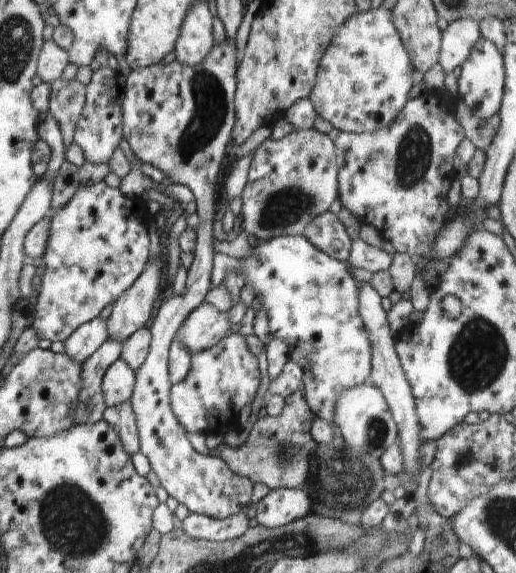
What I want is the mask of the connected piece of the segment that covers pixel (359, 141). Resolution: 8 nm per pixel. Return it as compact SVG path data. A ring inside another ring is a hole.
M426 93L406 102L396 119L377 132L350 133L340 131L335 138L336 163L338 164L338 199L342 206L355 215L361 224L370 224L377 229L383 240L388 240L397 253L428 258L432 243L450 216L447 193L455 169L454 154L464 139L463 127L456 114L445 106L438 106L438 99L432 93Z

